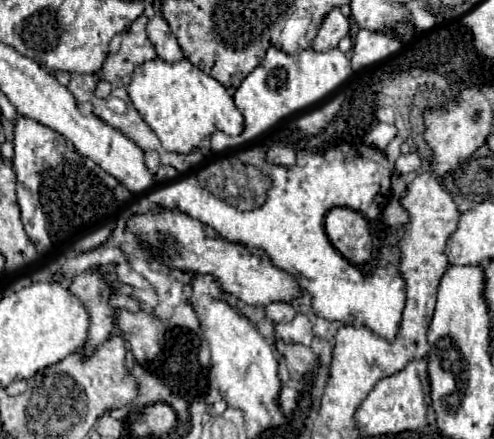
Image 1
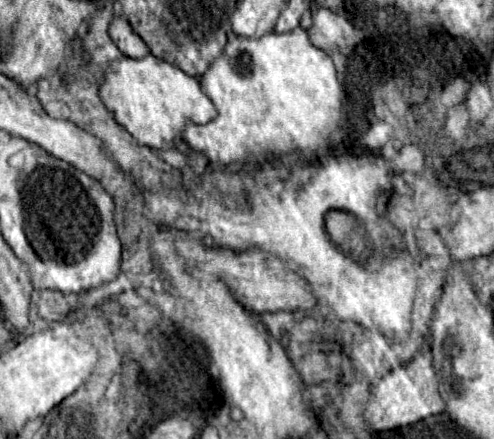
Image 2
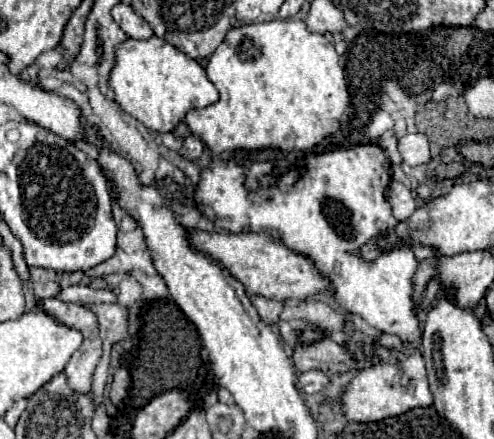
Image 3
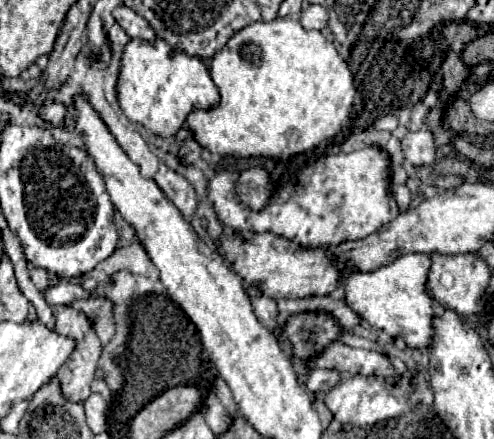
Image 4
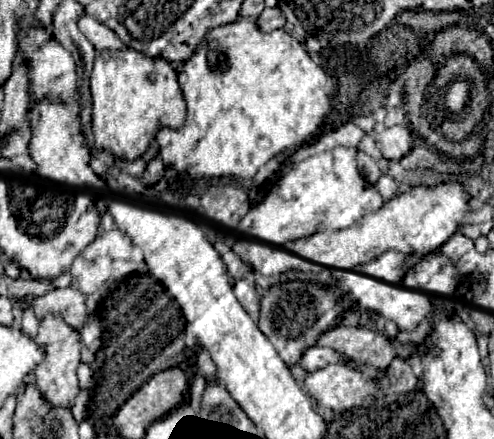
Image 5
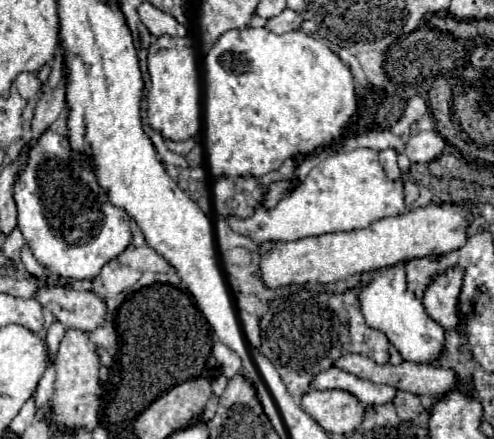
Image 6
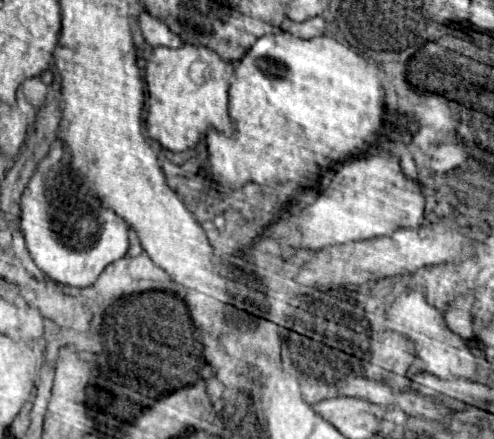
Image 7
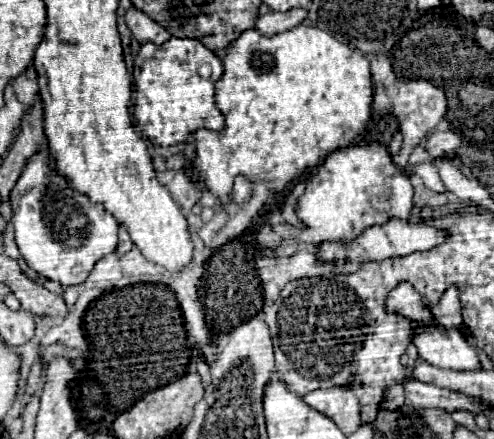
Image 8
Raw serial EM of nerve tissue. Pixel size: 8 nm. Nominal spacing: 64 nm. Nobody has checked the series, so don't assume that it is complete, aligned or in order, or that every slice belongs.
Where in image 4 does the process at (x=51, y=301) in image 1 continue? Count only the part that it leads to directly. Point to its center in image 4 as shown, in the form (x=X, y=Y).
(x=13, y=360)

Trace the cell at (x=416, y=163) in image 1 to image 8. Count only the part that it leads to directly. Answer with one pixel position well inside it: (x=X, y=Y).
(x=440, y=144)

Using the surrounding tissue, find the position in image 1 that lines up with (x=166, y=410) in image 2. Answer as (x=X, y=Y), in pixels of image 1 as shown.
(x=152, y=392)

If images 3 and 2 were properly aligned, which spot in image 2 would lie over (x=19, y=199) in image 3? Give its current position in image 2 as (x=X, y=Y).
(x=23, y=223)

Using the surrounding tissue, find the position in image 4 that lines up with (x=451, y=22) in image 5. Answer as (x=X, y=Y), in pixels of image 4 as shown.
(x=487, y=31)

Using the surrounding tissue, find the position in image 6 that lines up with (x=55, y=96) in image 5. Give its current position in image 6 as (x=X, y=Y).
(x=105, y=75)

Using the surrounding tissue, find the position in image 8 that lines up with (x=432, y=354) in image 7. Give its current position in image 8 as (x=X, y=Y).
(x=424, y=342)

